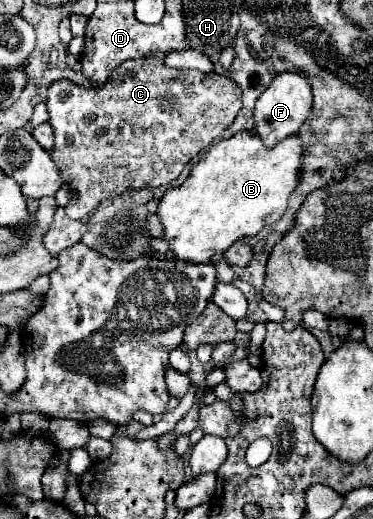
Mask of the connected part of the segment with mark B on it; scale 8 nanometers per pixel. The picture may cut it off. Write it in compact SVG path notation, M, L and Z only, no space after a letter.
M239 131L231 139L215 143L191 169L183 185L169 189L159 201L157 215L165 225L165 239L169 241L169 249L175 253L175 259L191 263L209 263L215 253L227 251L235 241L257 235L263 227L277 223L287 209L291 193L301 181L301 159L303 143L297 135L287 137L275 147L265 147L265 143L255 131Z

